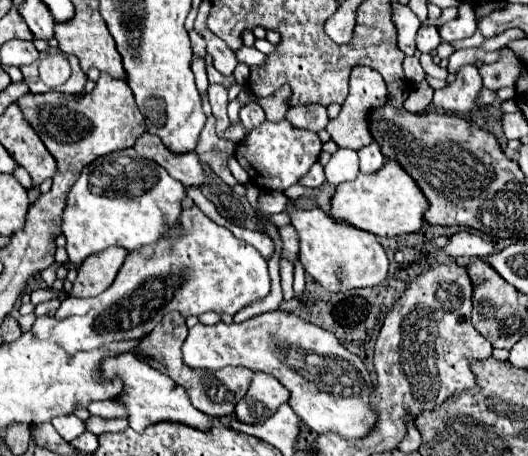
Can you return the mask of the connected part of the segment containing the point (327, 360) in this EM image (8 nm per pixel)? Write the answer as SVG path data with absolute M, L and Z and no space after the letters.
M267 312L243 324L197 324L183 344L183 360L187 366L203 370L243 366L275 376L291 392L289 406L301 416L303 424L319 434L335 432L345 440L361 440L373 432L379 420L369 402L375 386L365 362L343 348L333 332L291 312Z

